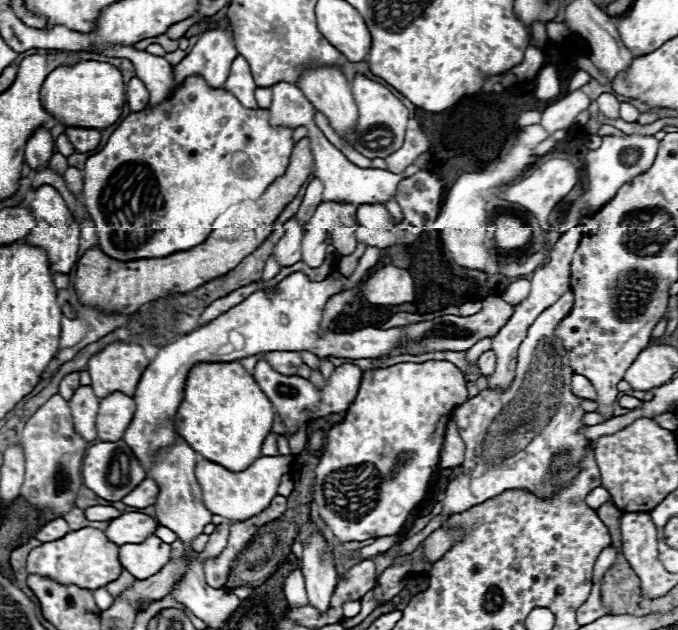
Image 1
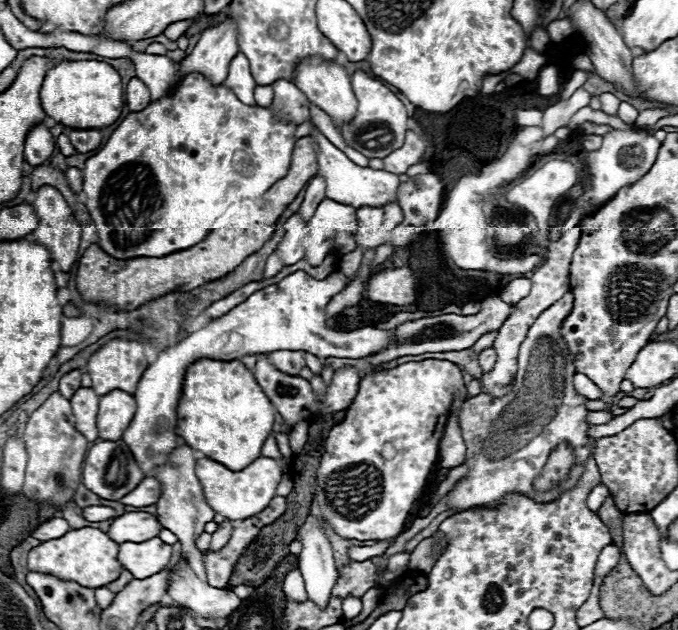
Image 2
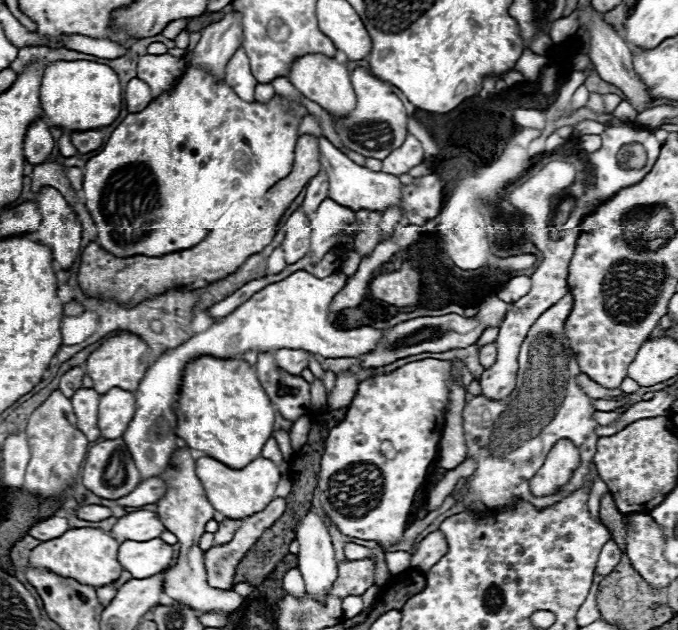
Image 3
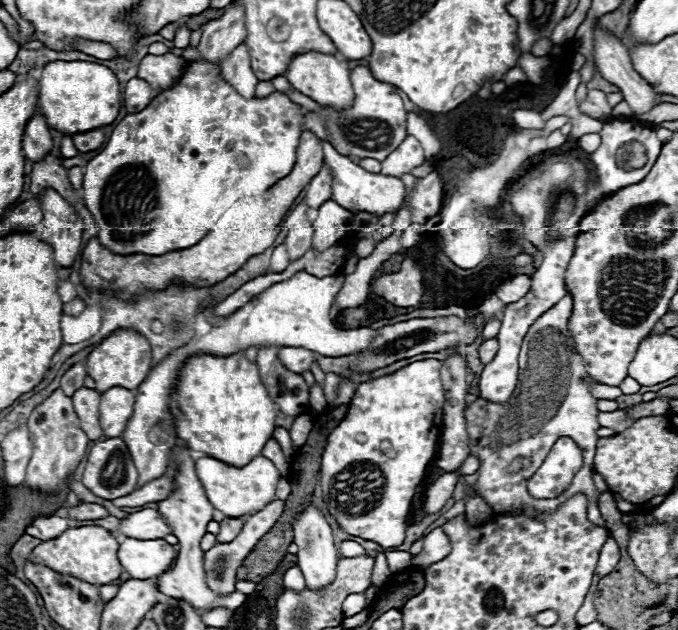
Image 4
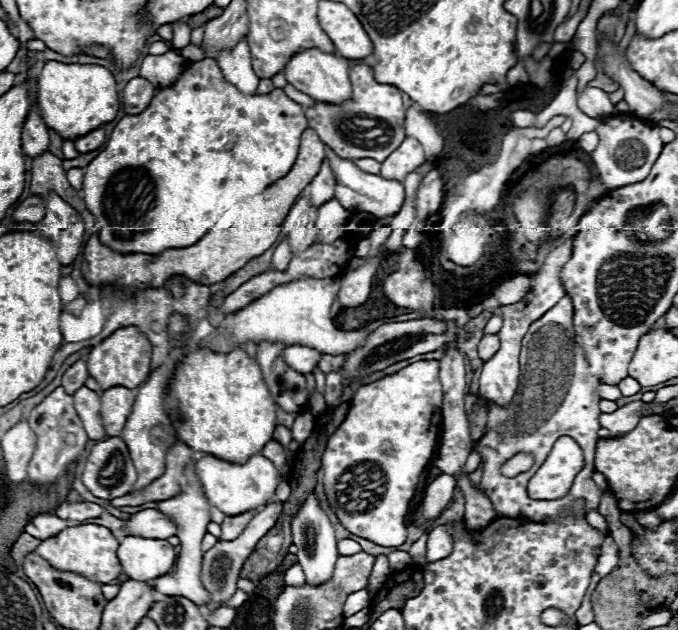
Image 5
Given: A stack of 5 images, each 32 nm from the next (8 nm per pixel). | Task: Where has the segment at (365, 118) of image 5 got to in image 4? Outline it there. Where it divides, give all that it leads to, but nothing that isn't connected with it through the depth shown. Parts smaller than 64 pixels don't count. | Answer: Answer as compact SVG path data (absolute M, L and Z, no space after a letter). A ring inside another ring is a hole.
M356 66L350 72L354 102L350 108L334 110L320 106L318 112L306 112L304 130L312 130L320 140L330 142L342 156L384 160L406 138L406 110L394 86L378 82L368 66Z

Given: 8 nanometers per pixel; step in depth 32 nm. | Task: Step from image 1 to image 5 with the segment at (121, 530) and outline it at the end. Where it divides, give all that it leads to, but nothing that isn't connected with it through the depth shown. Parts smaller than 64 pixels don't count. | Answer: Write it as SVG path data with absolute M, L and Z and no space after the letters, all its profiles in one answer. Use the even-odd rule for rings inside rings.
M148 508L148 510L134 514L126 522L126 532L130 536L150 536L150 538L166 540L166 538L178 534L178 526L172 522L172 518L168 514Z

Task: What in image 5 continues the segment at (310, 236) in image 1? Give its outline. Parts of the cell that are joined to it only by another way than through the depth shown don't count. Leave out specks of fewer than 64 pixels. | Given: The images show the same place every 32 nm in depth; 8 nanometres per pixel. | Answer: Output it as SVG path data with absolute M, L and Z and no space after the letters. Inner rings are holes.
M336 198L324 202L318 208L318 220L316 220L318 236L316 236L316 242L322 240L322 244L330 244L330 240L338 240L350 216L352 216L352 212L346 210Z

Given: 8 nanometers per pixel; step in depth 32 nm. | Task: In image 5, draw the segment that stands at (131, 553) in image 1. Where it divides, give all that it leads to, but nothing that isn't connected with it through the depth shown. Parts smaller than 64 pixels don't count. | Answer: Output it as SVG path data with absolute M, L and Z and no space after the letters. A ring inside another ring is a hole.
M126 536L120 542L118 558L130 580L148 582L168 574L174 566L176 552L166 540Z

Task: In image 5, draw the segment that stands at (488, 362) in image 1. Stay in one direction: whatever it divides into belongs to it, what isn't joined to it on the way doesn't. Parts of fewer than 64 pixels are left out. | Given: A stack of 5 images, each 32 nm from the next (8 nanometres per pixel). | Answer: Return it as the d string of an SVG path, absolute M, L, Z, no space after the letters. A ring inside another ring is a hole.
M484 334L480 344L478 344L478 352L480 352L480 358L486 362L490 356L494 356L494 352L498 352L500 348L500 338L498 334Z

